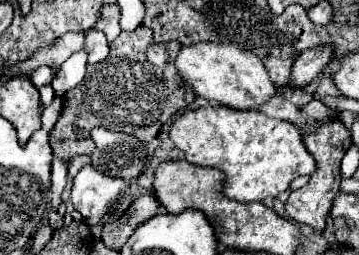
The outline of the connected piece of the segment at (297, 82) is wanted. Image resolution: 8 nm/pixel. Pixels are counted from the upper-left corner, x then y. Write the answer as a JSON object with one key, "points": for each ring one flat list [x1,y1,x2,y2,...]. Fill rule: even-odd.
{"points":[[315,47,315,49,303,51,293,63,289,87,303,89,307,83,317,79,317,75,323,71,323,67,329,61,331,61,331,49,327,49,327,47]]}

